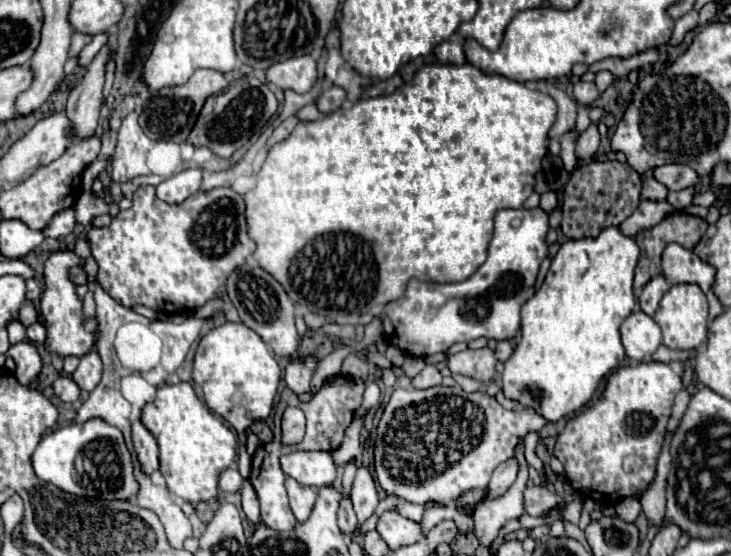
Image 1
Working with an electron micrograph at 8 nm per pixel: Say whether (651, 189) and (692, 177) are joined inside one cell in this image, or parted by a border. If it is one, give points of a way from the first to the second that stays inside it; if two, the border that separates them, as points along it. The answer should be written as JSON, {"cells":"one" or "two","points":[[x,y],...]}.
{"cells":"two","points":[[654,177],[656,180],[658,180],[658,182],[661,182],[662,184],[664,184],[664,186],[667,186],[669,191]]}

